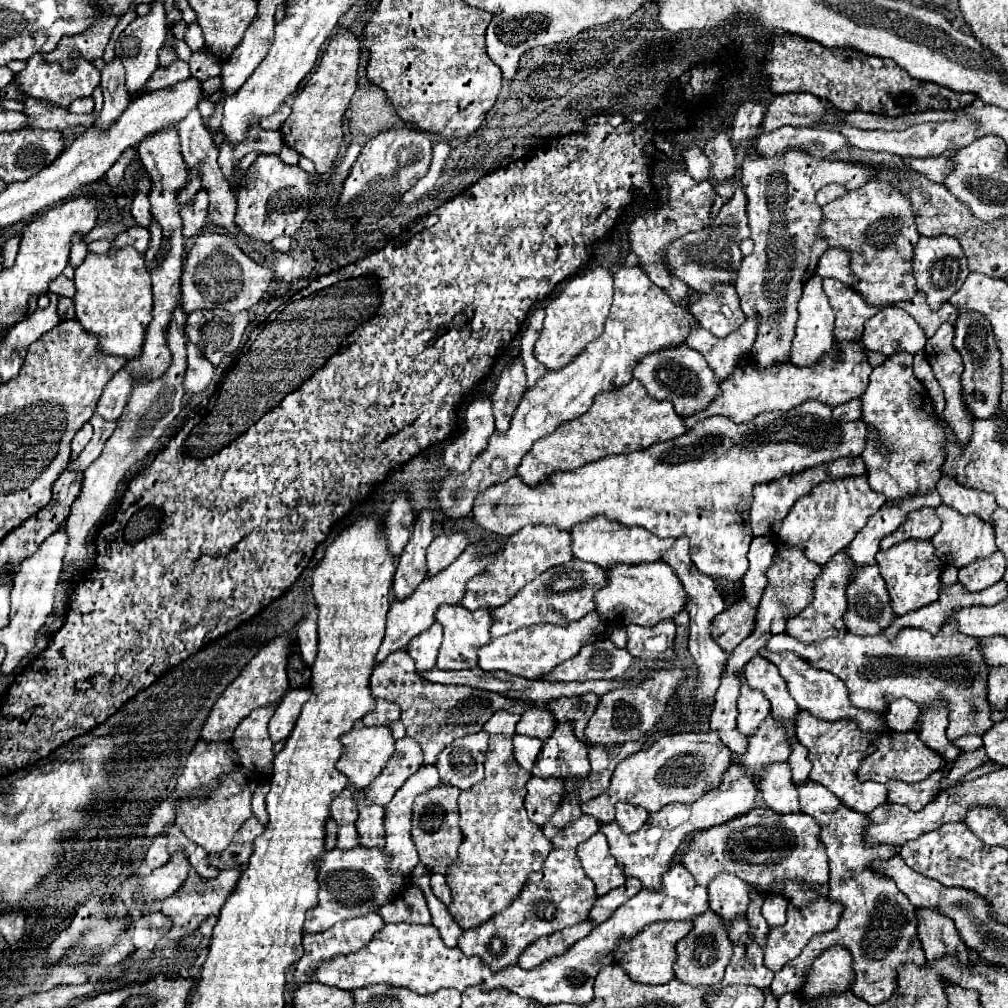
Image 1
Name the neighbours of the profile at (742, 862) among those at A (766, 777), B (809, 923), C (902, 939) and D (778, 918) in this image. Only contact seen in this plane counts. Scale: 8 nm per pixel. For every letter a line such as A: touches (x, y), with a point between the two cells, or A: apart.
A: touches (779, 812)
B: touches (805, 904)
C: touches (820, 841)
D: touches (783, 896)

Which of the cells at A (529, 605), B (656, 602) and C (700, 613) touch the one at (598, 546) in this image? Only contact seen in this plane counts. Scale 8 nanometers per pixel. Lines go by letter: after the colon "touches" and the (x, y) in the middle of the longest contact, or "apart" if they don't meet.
A: touches (590, 562)
B: touches (632, 563)
C: touches (667, 549)

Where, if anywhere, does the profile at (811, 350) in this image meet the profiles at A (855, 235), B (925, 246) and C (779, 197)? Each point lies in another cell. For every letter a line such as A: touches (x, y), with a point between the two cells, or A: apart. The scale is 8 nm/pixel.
A: apart
B: apart
C: touches (798, 314)

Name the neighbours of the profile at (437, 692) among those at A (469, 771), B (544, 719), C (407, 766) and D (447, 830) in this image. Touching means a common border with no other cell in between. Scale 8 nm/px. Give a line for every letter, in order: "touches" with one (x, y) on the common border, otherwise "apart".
A: touches (453, 741)
B: touches (524, 710)
C: touches (419, 746)
D: apart

